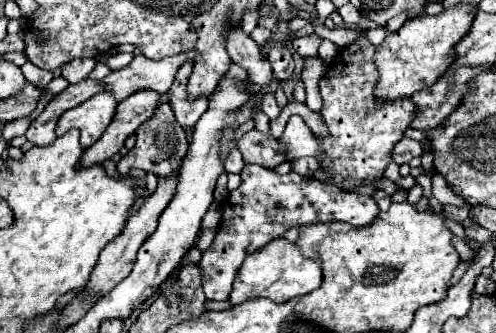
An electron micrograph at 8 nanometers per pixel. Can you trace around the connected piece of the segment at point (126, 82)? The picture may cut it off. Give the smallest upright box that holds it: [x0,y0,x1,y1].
[104,50,196,102]

